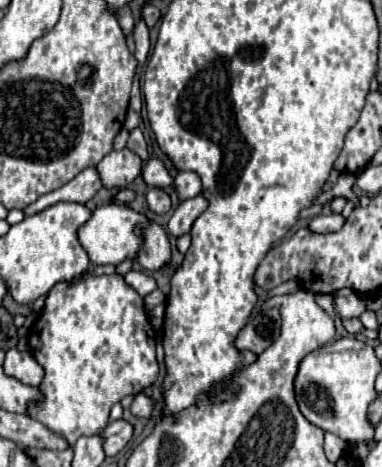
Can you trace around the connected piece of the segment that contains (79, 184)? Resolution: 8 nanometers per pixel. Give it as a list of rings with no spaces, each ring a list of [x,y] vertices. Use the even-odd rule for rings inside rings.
[[[85,168],[81,174],[77,174],[71,182],[67,182],[65,186],[43,194],[39,200],[35,200],[33,204],[29,204],[23,214],[31,216],[37,214],[57,202],[79,202],[79,204],[87,204],[97,192],[101,190],[101,180],[95,168]]]

